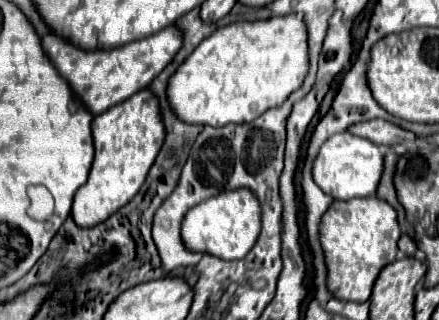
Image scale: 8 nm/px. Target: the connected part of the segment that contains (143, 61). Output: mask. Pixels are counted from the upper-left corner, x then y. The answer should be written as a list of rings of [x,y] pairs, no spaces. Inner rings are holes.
[[[47,26],[41,28],[37,32],[37,36],[41,38],[41,46],[43,46],[45,54],[49,56],[49,60],[55,64],[57,72],[67,80],[73,94],[85,104],[85,108],[93,116],[103,114],[111,106],[115,106],[115,104],[127,100],[129,96],[133,96],[135,92],[147,88],[147,84],[173,60],[173,56],[181,48],[181,32],[177,26],[167,26],[165,30],[161,30],[149,38],[135,40],[131,44],[125,44],[125,46],[119,46],[113,50],[97,50],[97,52],[79,50],[71,44],[59,42],[49,32]]]

